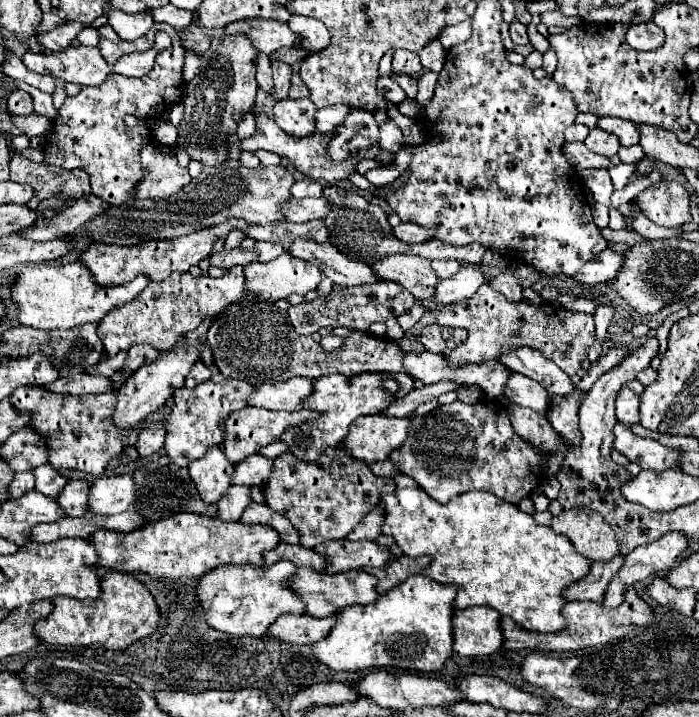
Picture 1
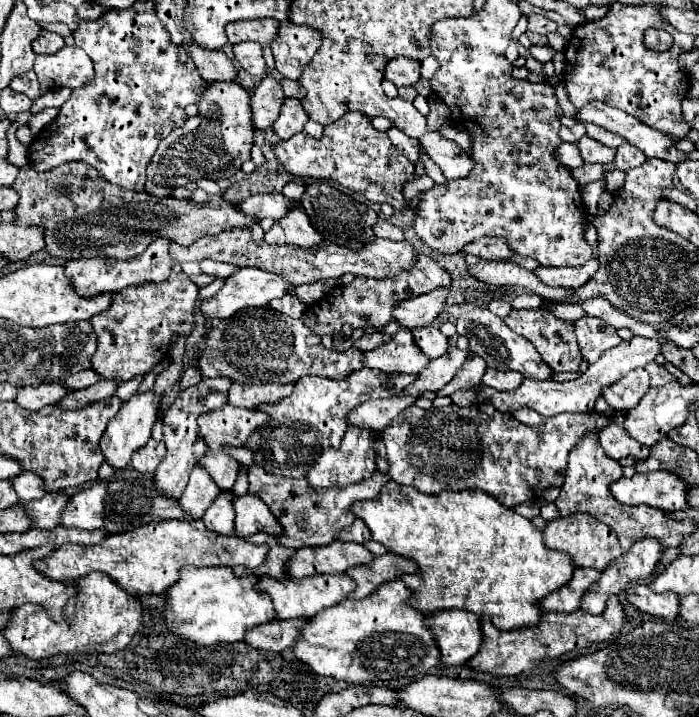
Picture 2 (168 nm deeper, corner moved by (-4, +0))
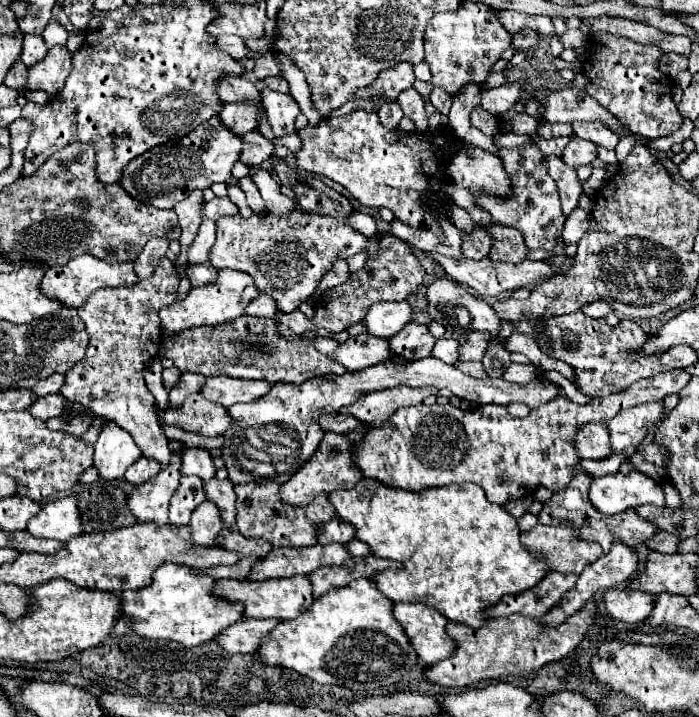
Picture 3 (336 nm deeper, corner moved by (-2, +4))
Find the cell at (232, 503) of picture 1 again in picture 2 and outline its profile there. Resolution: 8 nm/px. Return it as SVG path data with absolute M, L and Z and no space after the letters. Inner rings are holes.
M221 492L217 500L209 506L209 510L203 516L203 522L207 530L215 534L233 534L235 512L233 512L233 492Z

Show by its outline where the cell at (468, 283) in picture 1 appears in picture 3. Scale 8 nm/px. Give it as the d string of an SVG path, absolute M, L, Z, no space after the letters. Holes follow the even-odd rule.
M403 300L403 302L379 302L371 306L363 324L367 326L367 332L381 338L391 338L411 320L413 306L407 300Z

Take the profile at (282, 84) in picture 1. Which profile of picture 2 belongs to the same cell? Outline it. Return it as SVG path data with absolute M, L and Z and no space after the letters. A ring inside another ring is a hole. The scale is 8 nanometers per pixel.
M265 76L251 94L251 122L255 130L265 130L277 120L283 98L281 84L275 78Z

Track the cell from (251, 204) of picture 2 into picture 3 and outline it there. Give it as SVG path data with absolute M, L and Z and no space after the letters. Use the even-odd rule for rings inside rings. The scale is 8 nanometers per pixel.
M225 196L225 198L213 198L211 202L205 202L203 206L203 218L211 218L211 220L219 220L223 216L235 216L239 214L239 208Z

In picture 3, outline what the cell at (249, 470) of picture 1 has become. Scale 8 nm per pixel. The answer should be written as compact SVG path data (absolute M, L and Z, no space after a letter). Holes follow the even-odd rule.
M185 448L183 450L181 474L185 474L185 476L195 474L195 476L201 476L203 480L211 480L211 478L215 478L215 472L217 472L217 468L207 450L203 450L203 448Z

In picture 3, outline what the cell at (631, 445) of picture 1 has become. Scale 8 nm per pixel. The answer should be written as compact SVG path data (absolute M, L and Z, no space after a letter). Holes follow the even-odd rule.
M585 424L579 428L579 434L575 438L575 448L581 458L589 460L603 460L613 454L609 446L609 434L607 424Z

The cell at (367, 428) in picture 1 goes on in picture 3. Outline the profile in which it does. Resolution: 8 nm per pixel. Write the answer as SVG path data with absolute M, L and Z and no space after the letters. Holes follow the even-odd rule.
M325 432L319 448L309 458L309 462L281 486L283 502L309 504L321 492L329 494L333 490L351 490L363 478L363 474L359 474L359 468L355 466L355 462L351 462L351 446L353 446L353 442L345 434Z

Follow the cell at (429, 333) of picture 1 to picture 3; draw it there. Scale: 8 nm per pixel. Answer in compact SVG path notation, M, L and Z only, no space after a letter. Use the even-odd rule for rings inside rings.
M409 322L389 342L391 342L391 350L407 360L427 358L431 356L431 350L435 346L435 338L431 336L429 328L419 322Z

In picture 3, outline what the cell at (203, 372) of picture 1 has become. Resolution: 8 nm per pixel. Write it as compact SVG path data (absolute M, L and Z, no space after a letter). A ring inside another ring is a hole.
M171 366L171 368L163 370L163 386L165 386L167 390L171 390L171 386L173 386L179 378L181 378L181 370L179 370L179 368Z

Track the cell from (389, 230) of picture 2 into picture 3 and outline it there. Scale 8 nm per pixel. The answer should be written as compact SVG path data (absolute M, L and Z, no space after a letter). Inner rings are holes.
M355 212L347 218L347 224L351 224L357 232L365 234L365 236L377 236L379 230L377 230L377 220L371 216L371 214L365 214L365 212Z

